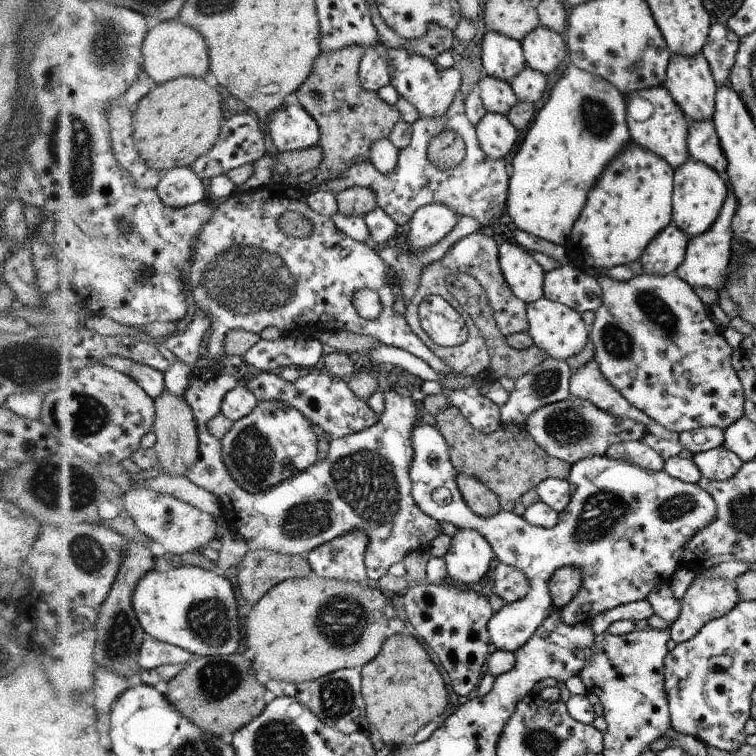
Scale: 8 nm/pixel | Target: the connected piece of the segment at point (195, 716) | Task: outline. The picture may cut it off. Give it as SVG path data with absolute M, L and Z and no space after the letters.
M236 653L231 655L212 655L207 657L199 656L190 662L188 668L176 676L169 683L169 690L166 698L186 716L190 716L206 734L214 734L218 738L231 737L235 732L250 724L254 718L262 716L266 710L266 689L267 685L258 680L255 661L249 653Z

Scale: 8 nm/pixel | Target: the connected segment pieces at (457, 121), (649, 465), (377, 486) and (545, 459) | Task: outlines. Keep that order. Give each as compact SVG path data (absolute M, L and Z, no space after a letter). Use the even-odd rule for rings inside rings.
M458 92L444 116L426 118L420 115L411 124L411 128L411 142L406 148L398 150L398 162L390 174L383 174L370 160L366 160L366 162L358 162L358 164L351 165L348 170L339 172L336 180L316 184L307 193L328 191L337 195L354 186L370 188L374 190L376 206L391 215L398 227L410 224L411 217L420 208L431 204L444 204L452 208L456 216L473 218L476 222L480 222L480 226L481 224L484 226L494 224L504 210L506 188L510 188L510 180L504 168L506 166L504 158L496 160L483 150L475 124L467 117L466 96ZM446 130L454 130L456 134L460 134L460 138L464 140L466 156L456 168L440 170L428 160L426 152L428 152L428 142Z
M643 440L615 443L607 450L606 456L636 463L636 466L653 471L662 471L666 464L663 455L657 450L652 450L652 447L648 446L648 443Z
M196 369L191 375L191 385L188 387L185 397L188 399L188 404L192 406L192 410L195 410L197 421L199 422L200 450L202 457L198 461L198 464L196 464L196 468L192 468L189 480L221 498L221 501L224 504L224 512L226 512L224 516L226 516L225 518L229 523L229 527L234 531L238 531L244 538L246 538L246 542L249 542L250 550L276 550L277 553L282 553L283 555L304 557L311 550L314 550L314 548L318 548L318 546L322 546L322 544L326 544L335 538L346 536L346 534L352 534L352 532L362 532L362 534L366 534L366 536L368 536L368 544L366 544L366 552L364 554L364 564L366 565L367 578L369 582L375 584L377 579L382 578L382 576L388 573L392 564L403 562L404 557L406 557L409 552L415 553L416 550L428 550L432 540L442 533L441 524L435 518L432 518L431 515L428 515L414 499L413 484L410 477L411 465L414 463L415 454L414 443L411 439L414 436L416 426L416 404L414 404L414 400L411 400L408 396L400 396L400 394L396 393L393 389L383 391L385 409L384 412L379 415L379 421L374 426L371 426L366 430L362 430L362 432L348 435L347 437L329 439L329 452L324 460L316 462L310 469L304 470L303 473L289 478L287 481L282 482L282 484L274 486L274 488L266 490L266 492L262 492L262 494L252 494L252 492L248 492L244 486L240 486L240 483L236 482L236 478L232 476L232 472L230 472L230 468L228 468L227 462L224 460L222 440L210 432L209 425L213 418L216 418L216 416L220 416L220 414L223 413L223 404L224 400L226 400L226 397L228 396L228 393L231 393L232 390L234 390L241 382L242 378L239 377L238 373L225 374L224 371L219 371L217 369Z
M448 405L435 415L436 427L443 433L450 448L451 462L459 474L467 474L485 483L499 496L504 511L514 510L521 496L548 477L566 479L571 465L542 450L525 425L501 426L498 430L484 434L474 428L456 406Z

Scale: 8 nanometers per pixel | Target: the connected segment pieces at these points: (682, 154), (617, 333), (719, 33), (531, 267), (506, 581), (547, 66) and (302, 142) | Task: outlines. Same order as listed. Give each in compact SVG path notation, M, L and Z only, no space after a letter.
M664 86L640 90L637 95L648 100L654 106L654 112L644 121L636 121L632 116L628 116L628 130L631 130L633 142L636 142L638 146L652 150L660 158L666 159L671 166L676 166L676 168L682 166L688 158L691 158L687 143L687 138L690 136L690 119L672 98L671 92Z
M607 272L596 273L596 278L604 289L604 302L595 310L596 318L589 328L595 350L593 359L612 386L625 395L632 406L678 434L710 426L724 430L744 417L746 395L742 380L731 365L734 349L722 336L726 328L718 328L710 320L703 299L698 298L686 281L678 280L676 272L666 276L634 275L628 282L620 282Z
M717 22L711 25L702 54L710 63L714 82L719 88L726 86L730 81L741 44L739 34L736 34L727 23Z
M512 242L500 245L500 270L508 288L522 302L531 303L543 297L546 273L534 260L533 254Z
M500 562L494 570L494 590L506 603L519 601L529 591L527 576L514 566Z
M542 24L522 40L522 45L527 66L546 76L554 74L568 54L566 42L560 33Z
M295 97L289 99L270 122L271 138L279 152L308 150L319 145L319 123Z

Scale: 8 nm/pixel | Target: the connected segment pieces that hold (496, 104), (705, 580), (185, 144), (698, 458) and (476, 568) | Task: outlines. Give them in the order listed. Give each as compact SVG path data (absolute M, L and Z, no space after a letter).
M492 76L482 78L477 90L487 112L507 115L519 101L511 83L500 78L492 78Z
M697 574L681 599L683 610L676 622L671 624L671 639L676 643L690 641L708 622L730 613L739 604L739 601L739 591L733 579L714 578L714 576L710 578L710 576Z
M178 78L156 87L144 96L136 106L134 138L138 152L150 168L161 173L173 168L193 167L208 154L223 133L224 98L216 86L210 86L204 78Z
M724 446L696 453L692 460L699 466L703 476L713 481L725 481L734 477L745 463L739 455Z
M458 528L444 556L447 576L457 584L480 582L494 560L491 543L478 530Z

